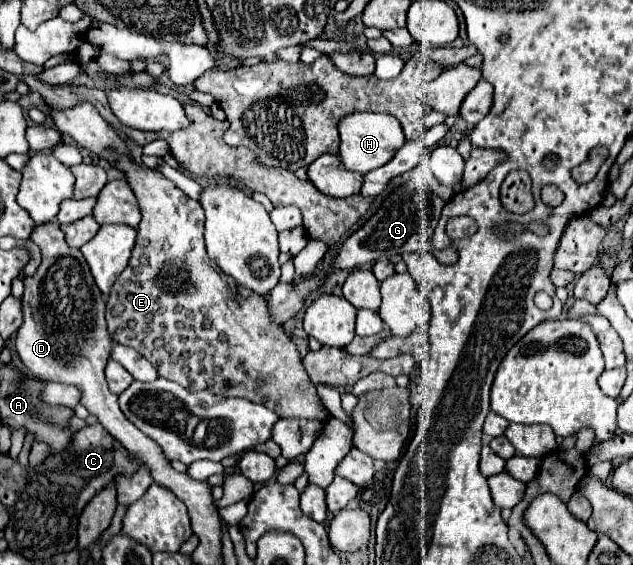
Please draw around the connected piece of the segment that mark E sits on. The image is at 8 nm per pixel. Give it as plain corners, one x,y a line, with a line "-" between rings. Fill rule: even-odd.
120,157
120,165
126,173
126,179
140,203
140,211
142,211
142,221
138,225
138,239
136,239
136,245
132,249
132,257
130,257
130,263
128,267
120,273
118,281
114,283
112,287
112,293
110,293
110,299
106,303
106,321
108,321
108,329
112,331
112,339
116,343
122,343
122,345
128,345
128,347
134,347
140,355
144,355
158,371
160,377
166,377
170,381
176,381
178,385
190,389
190,391
214,391
218,395
224,395
224,397
244,397
252,403
260,403
264,407
268,407
270,411
274,411
278,417
296,417
296,419
312,419
312,421
318,421
318,423
324,423
330,419
330,413
328,409
324,407
318,391
316,391
316,385
310,381
304,365
302,365
302,357
296,349
296,345
286,337
284,329
282,327
276,327
270,323
270,315
268,315
268,309
266,309
266,299
264,297
248,297
248,299
240,299
236,295
236,285
232,283
232,279
228,279
228,275
224,275
220,271
220,267
216,267
206,251
204,251
204,211
202,207
192,201
182,189
178,189
172,181
168,181
164,175
160,175
156,169
148,169
144,165
136,165
136,163
130,163
126,157

